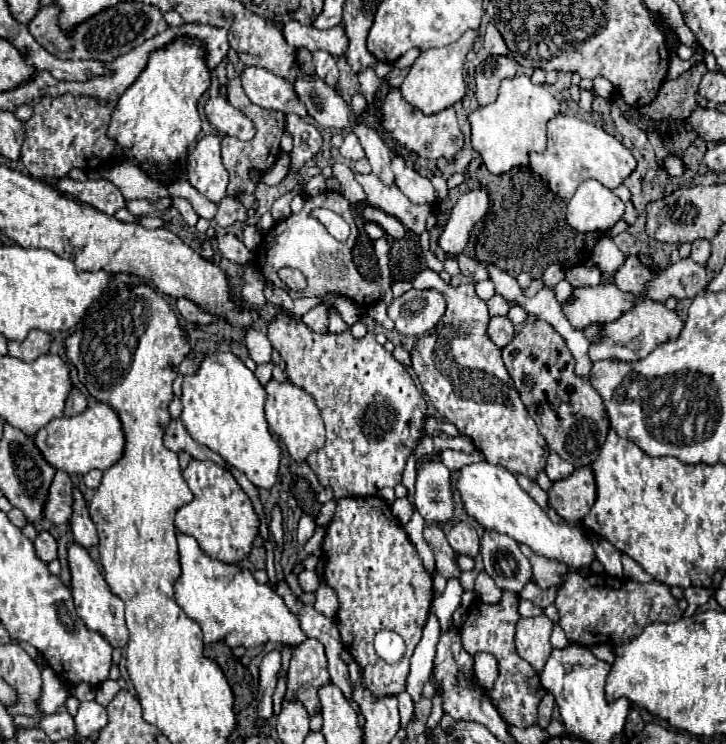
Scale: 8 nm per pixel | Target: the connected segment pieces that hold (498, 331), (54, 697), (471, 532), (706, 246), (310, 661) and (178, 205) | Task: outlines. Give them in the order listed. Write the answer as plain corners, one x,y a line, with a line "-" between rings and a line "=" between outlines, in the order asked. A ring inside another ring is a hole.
494,316
488,324
488,336
498,348
504,348
514,336
512,322
506,316
=
46,666
42,670
42,692
36,700
36,706
38,706
40,714
42,716
56,714
58,708
62,704
66,704
68,698
70,698
70,690
62,684
62,680
56,676
56,672
=
466,522
454,524
448,530
446,538
448,538
448,542
450,542
450,546
454,548
456,554
476,558
478,552
480,552
480,538
478,538
476,530
470,524
466,524
=
696,240
692,244
692,254
690,258
698,264
706,264
708,258
710,258
710,242
708,240
=
316,638
302,642
290,660
288,678
286,678
286,696
284,700
298,700
308,710
308,716
316,716
322,706
318,700
318,688
330,684
330,674
326,666
324,646
-
316,676
316,688
314,688
=
170,196
170,198
172,198
172,206
182,214
184,222
186,222
188,226
194,227
199,220
199,216
193,209
192,204
190,204
186,198
178,198
178,196

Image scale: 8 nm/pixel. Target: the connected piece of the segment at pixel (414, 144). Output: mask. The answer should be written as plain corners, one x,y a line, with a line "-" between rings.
398,88
390,90
390,94
386,96
386,100
382,104
382,120
384,120
384,128
390,132
390,136
396,142
400,142
410,152
416,152
420,158
426,158
426,160
438,160
438,158
452,160
464,146
464,134
458,126
454,108
446,108
438,114
426,116
420,110
416,110
414,106
410,106
408,102
404,102

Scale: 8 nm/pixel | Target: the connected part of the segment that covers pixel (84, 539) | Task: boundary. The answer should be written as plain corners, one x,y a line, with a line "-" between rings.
74,488
74,516
70,520
70,528
72,528
74,540
78,544
82,544
84,548
98,546
100,538
98,538
98,532
96,532
96,526
94,526
94,522
88,516
86,502
84,502
84,498
82,498
78,488

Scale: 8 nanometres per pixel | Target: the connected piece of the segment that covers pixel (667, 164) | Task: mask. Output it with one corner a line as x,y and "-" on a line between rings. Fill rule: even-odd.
676,156
666,158
666,160
662,162
662,168
664,168
668,174
672,174
672,176
680,176
680,174
684,172
684,164
682,164
682,160
676,158

